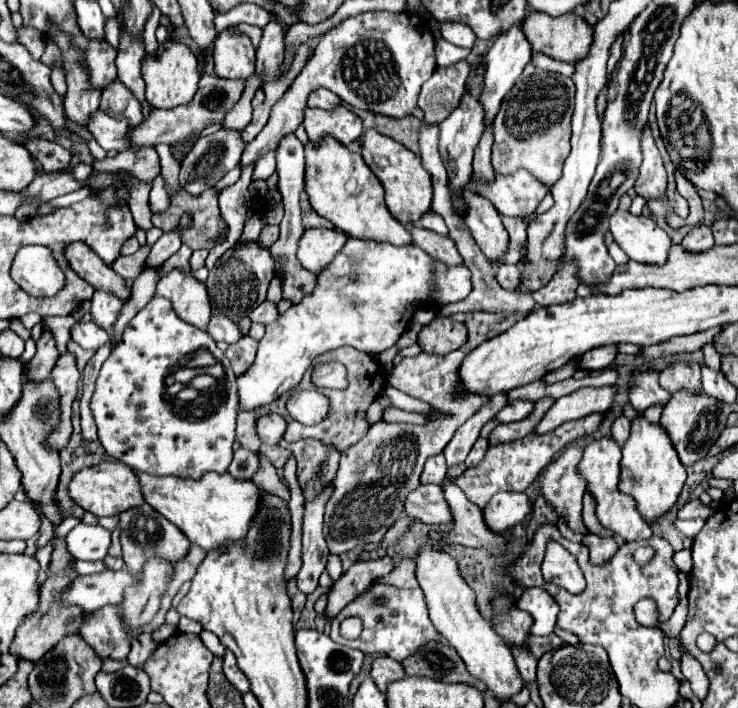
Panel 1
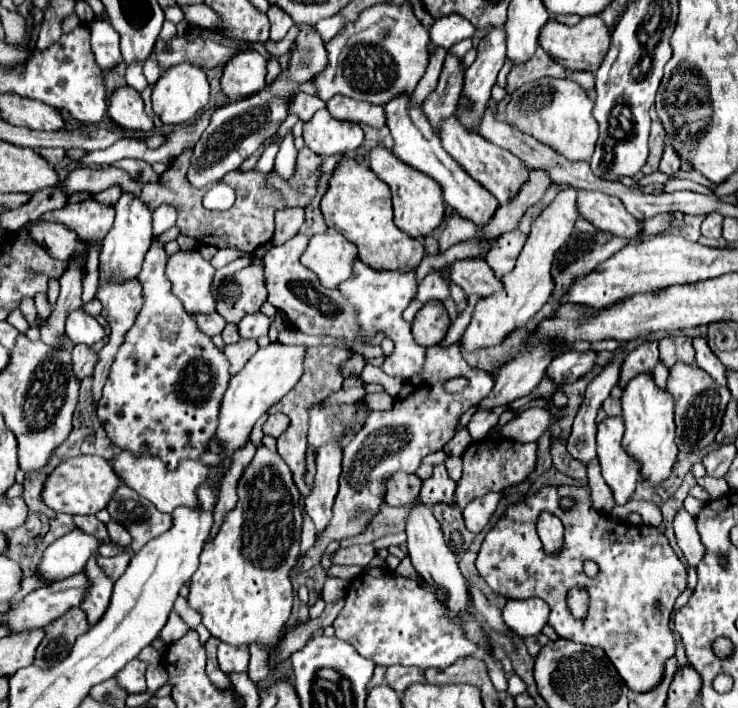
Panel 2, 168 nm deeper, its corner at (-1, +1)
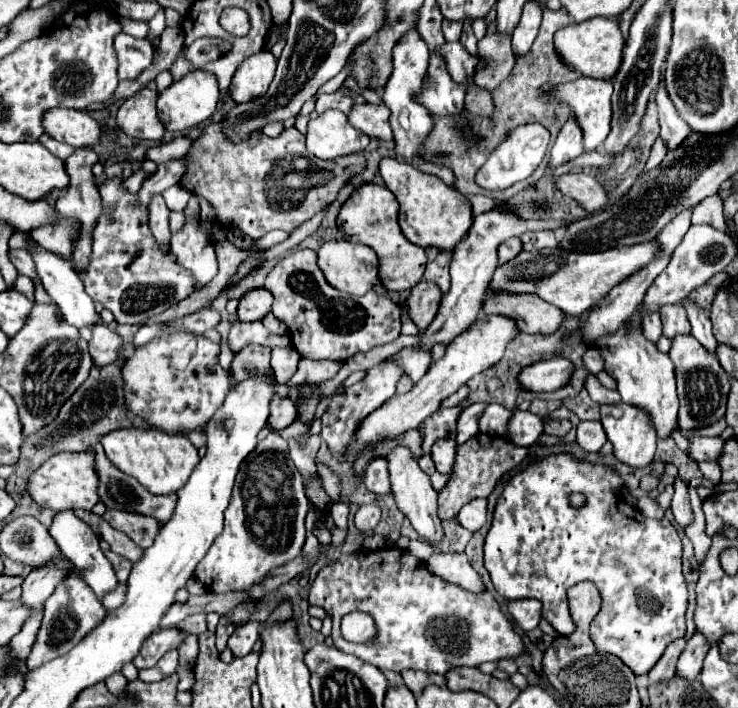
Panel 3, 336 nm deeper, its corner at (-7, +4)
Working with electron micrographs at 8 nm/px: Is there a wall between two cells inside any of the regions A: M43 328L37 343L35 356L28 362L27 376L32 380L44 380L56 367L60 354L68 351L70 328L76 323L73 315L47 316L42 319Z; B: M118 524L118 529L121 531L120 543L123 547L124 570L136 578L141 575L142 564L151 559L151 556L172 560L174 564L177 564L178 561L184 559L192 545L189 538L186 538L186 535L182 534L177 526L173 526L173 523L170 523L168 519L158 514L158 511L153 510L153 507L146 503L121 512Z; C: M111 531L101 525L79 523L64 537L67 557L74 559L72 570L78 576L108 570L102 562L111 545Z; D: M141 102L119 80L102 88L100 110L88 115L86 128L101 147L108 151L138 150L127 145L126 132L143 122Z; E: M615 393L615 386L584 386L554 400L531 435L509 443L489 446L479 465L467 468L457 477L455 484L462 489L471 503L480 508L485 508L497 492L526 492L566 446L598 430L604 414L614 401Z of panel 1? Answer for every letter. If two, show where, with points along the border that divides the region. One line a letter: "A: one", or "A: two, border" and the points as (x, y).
A: two, border (46, 328), (52, 333), (56, 349), (60, 353)
B: one
C: two, border (74, 561), (80, 559), (101, 561)
D: two, border (99, 110), (108, 113), (112, 117), (123, 119), (130, 127)
E: two, border (604, 413), (602, 411), (592, 412), (567, 420), (549, 432), (543, 434), (533, 433)

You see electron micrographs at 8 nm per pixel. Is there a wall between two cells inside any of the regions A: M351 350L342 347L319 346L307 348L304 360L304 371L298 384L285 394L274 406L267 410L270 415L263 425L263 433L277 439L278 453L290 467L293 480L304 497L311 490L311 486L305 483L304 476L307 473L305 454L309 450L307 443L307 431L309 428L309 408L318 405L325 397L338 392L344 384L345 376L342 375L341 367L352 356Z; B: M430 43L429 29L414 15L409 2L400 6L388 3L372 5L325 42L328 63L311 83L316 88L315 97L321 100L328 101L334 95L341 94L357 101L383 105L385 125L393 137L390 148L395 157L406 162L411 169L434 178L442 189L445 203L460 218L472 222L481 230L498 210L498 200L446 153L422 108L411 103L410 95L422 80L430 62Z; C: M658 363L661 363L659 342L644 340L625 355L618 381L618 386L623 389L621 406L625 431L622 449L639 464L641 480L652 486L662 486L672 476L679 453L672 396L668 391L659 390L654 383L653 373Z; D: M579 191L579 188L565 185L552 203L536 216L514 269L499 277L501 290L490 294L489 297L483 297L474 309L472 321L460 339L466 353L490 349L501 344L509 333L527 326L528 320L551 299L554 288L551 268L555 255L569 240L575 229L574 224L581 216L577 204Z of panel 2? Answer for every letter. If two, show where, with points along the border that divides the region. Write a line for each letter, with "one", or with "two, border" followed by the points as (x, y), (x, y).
A: two, border (270, 415), (281, 412), (288, 419), (285, 430), (277, 439)
B: two, border (409, 95), (407, 93), (397, 94), (383, 105)
C: two, border (652, 375), (646, 372), (636, 374), (623, 388)
D: one

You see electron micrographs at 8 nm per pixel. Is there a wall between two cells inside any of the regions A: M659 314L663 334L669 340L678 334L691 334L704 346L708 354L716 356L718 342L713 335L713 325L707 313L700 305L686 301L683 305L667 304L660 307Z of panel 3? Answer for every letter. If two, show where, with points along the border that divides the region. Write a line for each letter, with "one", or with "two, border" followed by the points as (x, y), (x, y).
A: two, border (683, 305), (687, 319), (691, 333)

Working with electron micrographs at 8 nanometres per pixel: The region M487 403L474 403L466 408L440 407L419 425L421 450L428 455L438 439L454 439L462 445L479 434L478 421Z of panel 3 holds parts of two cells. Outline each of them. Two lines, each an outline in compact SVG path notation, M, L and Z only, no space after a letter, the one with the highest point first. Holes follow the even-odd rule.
M474 403L466 408L461 408L456 421L456 443L462 445L479 434L478 421L487 403Z
M440 407L419 425L421 432L421 450L428 455L431 453L432 444L438 439L456 440L456 421L461 408Z

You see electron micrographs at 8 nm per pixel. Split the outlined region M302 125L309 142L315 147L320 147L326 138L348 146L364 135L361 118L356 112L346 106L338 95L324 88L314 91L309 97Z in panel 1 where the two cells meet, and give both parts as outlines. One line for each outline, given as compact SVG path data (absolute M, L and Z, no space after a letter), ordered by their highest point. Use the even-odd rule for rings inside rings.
M322 88L314 91L314 94L309 97L308 108L319 108L325 111L332 111L338 105L342 105L342 100L338 95L334 95L329 89Z
M344 103L332 111L308 108L302 125L309 142L315 147L320 147L326 138L333 138L342 146L348 146L364 135L361 118Z

